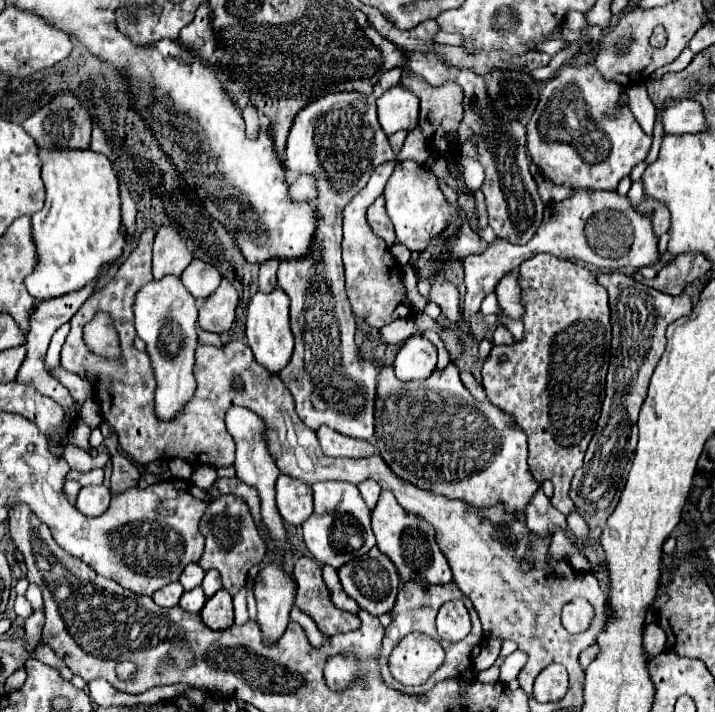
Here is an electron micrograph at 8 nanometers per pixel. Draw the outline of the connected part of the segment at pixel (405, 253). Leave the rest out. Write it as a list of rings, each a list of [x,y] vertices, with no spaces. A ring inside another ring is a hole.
[[[397,243],[397,245],[393,245],[389,251],[391,251],[391,255],[393,255],[401,265],[407,265],[407,263],[411,261],[411,251],[409,251],[405,245],[399,245],[399,243]]]

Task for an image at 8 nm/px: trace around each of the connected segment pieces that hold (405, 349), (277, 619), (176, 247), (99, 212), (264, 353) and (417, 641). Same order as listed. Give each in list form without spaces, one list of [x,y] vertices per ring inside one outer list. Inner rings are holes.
[[[421,335],[409,337],[401,345],[397,359],[393,363],[395,375],[401,381],[429,377],[431,371],[435,369],[435,365],[437,365],[437,349],[429,339],[425,339]]]
[[[265,565],[255,579],[257,623],[263,633],[263,643],[273,645],[285,633],[289,611],[295,599],[295,585],[287,581],[281,565]]]
[[[159,227],[153,243],[153,279],[159,281],[165,275],[181,275],[191,259],[191,251],[179,241],[179,235],[173,229]]]
[[[41,149],[39,157],[43,163],[41,177],[47,189],[47,199],[45,207],[31,219],[37,265],[35,271],[25,277],[25,287],[31,293],[31,297],[35,297],[35,301],[47,301],[79,291],[85,285],[93,283],[105,265],[113,265],[123,255],[125,239],[121,235],[119,181],[111,167],[111,161],[105,155],[95,153],[91,149],[63,151],[63,153],[47,153]]]
[[[267,261],[261,265],[259,269],[261,293],[255,293],[255,297],[247,307],[247,343],[253,349],[255,361],[273,375],[279,373],[283,365],[287,365],[293,353],[293,333],[289,327],[289,297],[277,287],[277,265],[279,261]]]
[[[411,633],[389,655],[389,671],[399,683],[423,683],[443,663],[443,657],[443,647],[435,639]]]

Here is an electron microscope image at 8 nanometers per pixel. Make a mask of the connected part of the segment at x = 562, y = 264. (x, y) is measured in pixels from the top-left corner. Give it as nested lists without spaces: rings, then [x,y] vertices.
[[[535,255],[519,267],[519,287],[523,303],[523,337],[513,345],[493,347],[491,357],[483,365],[483,387],[487,399],[511,413],[517,425],[527,433],[529,439],[529,471],[535,479],[551,479],[555,495],[553,507],[565,515],[575,513],[575,505],[569,499],[569,481],[573,473],[583,465],[583,455],[597,427],[597,413],[601,413],[607,361],[611,349],[611,323],[607,291],[597,283],[595,275],[585,267],[563,261],[551,255]]]

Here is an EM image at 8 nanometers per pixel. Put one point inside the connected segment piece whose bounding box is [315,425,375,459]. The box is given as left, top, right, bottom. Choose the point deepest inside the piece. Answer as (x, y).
(335, 445)

